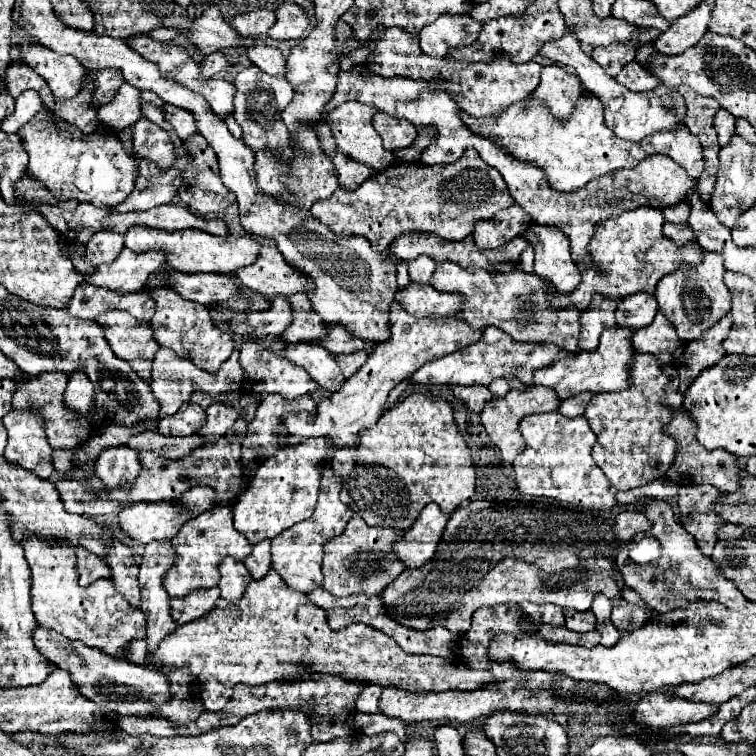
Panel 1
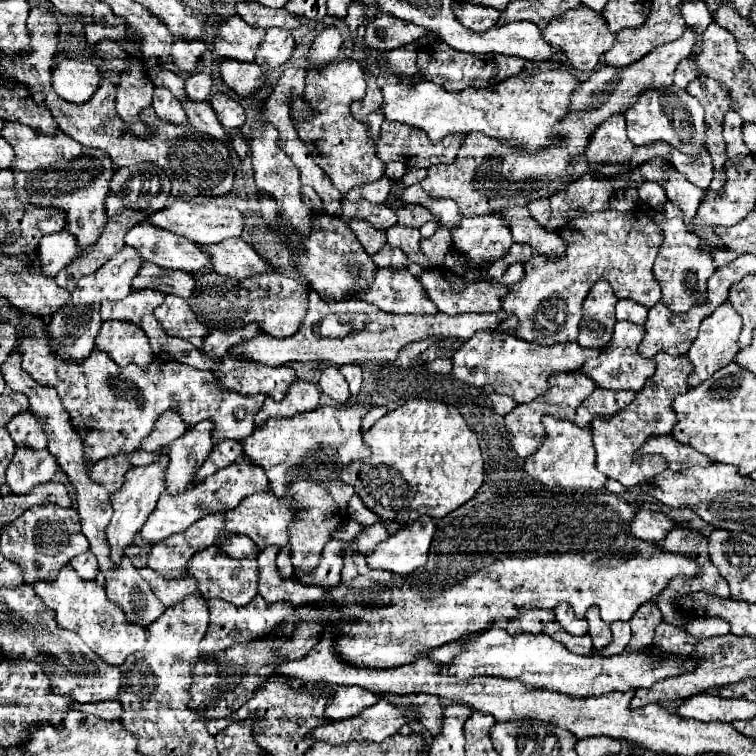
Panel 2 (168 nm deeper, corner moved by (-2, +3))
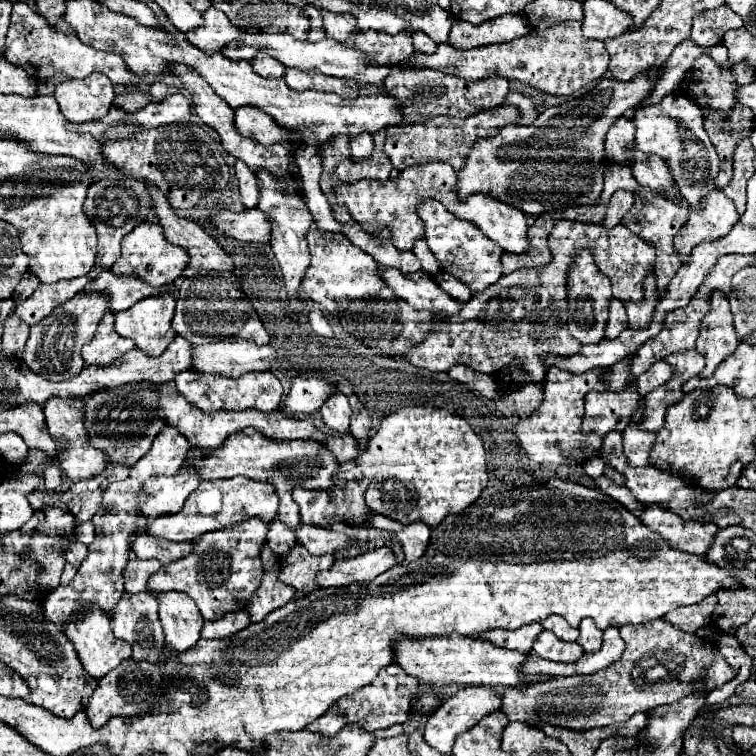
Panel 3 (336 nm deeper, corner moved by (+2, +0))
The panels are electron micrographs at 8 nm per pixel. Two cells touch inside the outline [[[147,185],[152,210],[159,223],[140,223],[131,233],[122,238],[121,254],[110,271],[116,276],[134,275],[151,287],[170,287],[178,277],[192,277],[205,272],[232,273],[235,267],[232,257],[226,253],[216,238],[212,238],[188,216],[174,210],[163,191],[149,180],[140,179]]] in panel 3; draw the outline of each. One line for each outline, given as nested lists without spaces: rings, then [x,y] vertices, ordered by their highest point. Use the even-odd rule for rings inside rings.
[[[140,180],[147,185],[152,210],[156,213],[155,215],[158,217],[158,222],[162,225],[164,237],[166,237],[167,242],[172,243],[172,245],[177,245],[177,247],[182,247],[182,250],[186,251],[189,256],[188,264],[186,264],[186,268],[182,271],[182,277],[192,277],[193,275],[205,272],[232,273],[235,263],[233,263],[230,254],[222,249],[222,246],[220,246],[216,238],[212,238],[211,235],[208,235],[198,222],[191,221],[188,216],[180,217],[180,215],[184,214],[174,210],[165,193],[160,191],[154,184],[150,184],[149,180]]]
[[[143,222],[134,227],[125,238],[122,238],[121,254],[109,270],[116,276],[134,275],[139,277],[151,287],[170,287],[176,278],[182,276],[182,271],[186,268],[188,259],[189,256],[186,251],[182,250],[182,247],[167,242],[160,222]]]

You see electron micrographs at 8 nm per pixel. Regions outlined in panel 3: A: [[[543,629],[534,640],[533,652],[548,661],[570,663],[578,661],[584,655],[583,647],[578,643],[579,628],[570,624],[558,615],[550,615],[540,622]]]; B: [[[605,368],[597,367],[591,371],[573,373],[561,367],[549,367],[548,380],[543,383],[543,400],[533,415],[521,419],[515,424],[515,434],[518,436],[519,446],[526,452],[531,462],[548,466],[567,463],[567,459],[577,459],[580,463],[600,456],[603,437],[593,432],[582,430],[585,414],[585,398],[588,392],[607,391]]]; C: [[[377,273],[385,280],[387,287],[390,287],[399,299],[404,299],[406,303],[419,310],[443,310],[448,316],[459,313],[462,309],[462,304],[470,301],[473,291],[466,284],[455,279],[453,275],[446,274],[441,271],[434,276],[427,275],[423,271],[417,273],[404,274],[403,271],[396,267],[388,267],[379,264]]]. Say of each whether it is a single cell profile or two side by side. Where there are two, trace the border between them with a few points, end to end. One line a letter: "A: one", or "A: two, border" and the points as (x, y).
A: two, border (548, 631), (550, 630), (563, 640), (576, 642)
B: one
C: two, border (432, 276), (452, 298), (462, 303)

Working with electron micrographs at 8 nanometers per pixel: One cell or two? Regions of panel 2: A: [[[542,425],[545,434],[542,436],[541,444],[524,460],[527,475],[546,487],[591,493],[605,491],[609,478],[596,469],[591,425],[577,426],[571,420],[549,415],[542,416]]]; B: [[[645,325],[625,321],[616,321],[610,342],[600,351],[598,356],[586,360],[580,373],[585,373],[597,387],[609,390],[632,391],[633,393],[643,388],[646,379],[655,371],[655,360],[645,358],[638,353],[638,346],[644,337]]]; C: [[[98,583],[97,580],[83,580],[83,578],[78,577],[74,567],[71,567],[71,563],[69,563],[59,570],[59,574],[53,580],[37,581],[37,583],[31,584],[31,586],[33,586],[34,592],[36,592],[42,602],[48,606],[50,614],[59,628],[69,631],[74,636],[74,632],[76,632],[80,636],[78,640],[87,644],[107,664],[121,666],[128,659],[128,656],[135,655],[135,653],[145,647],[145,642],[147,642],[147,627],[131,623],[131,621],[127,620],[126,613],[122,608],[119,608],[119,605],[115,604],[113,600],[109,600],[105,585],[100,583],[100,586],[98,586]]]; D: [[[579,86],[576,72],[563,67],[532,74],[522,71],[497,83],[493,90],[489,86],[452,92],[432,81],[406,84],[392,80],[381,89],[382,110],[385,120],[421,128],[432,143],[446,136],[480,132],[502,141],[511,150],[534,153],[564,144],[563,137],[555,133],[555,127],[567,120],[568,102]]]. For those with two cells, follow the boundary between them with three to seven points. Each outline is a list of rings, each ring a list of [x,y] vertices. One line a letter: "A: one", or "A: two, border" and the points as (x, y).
A: one
B: one
C: one
D: one

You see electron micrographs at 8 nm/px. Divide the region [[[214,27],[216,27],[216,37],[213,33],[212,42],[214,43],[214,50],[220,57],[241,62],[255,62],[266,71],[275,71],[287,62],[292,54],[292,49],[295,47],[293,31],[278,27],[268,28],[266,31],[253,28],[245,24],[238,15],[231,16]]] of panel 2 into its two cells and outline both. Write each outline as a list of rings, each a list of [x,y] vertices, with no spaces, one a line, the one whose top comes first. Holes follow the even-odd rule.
[[[238,15],[231,16],[214,27],[216,37],[213,33],[212,42],[214,50],[220,57],[255,62],[256,53],[264,41],[264,29],[245,24]]]
[[[268,28],[264,41],[256,53],[255,64],[264,70],[275,71],[290,58],[295,47],[293,31],[285,28]]]

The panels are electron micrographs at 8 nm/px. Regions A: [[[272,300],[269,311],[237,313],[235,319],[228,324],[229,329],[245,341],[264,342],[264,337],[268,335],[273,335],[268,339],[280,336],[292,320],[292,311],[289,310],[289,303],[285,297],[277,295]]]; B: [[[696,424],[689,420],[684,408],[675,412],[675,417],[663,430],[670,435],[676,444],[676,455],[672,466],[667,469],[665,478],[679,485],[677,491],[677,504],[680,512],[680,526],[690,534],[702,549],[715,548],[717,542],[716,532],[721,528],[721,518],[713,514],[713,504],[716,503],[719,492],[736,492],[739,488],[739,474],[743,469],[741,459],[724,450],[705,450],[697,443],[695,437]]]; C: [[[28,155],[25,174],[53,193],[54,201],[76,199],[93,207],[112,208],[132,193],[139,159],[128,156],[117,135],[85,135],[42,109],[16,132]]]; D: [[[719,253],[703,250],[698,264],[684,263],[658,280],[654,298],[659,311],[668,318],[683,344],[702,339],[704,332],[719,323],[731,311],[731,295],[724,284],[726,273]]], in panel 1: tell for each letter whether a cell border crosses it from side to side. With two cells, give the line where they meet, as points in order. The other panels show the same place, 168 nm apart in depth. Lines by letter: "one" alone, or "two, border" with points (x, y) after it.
A: one
B: two, border (679, 486), (684, 483), (708, 483), (719, 491)
C: one
D: one

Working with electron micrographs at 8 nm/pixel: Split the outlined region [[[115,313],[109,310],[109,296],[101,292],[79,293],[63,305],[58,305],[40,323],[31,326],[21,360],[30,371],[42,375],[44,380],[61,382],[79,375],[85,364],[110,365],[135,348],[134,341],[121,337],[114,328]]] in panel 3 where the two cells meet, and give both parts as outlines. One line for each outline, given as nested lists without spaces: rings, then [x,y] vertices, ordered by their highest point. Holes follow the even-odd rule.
[[[101,292],[79,293],[63,305],[58,305],[40,323],[31,326],[21,360],[44,380],[61,382],[74,378],[85,367],[82,346],[94,338],[106,310],[109,310],[109,296]]]
[[[106,310],[96,329],[93,339],[82,346],[81,354],[85,364],[110,365],[135,348],[134,341],[121,337],[114,328],[115,313]]]

